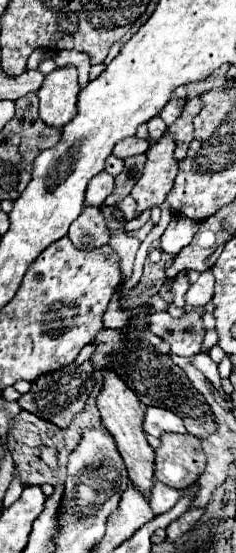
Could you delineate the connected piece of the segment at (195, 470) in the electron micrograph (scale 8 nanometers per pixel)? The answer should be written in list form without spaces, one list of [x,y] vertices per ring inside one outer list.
[[[163,434],[155,458],[155,478],[171,488],[193,486],[205,470],[201,440],[191,434]]]

